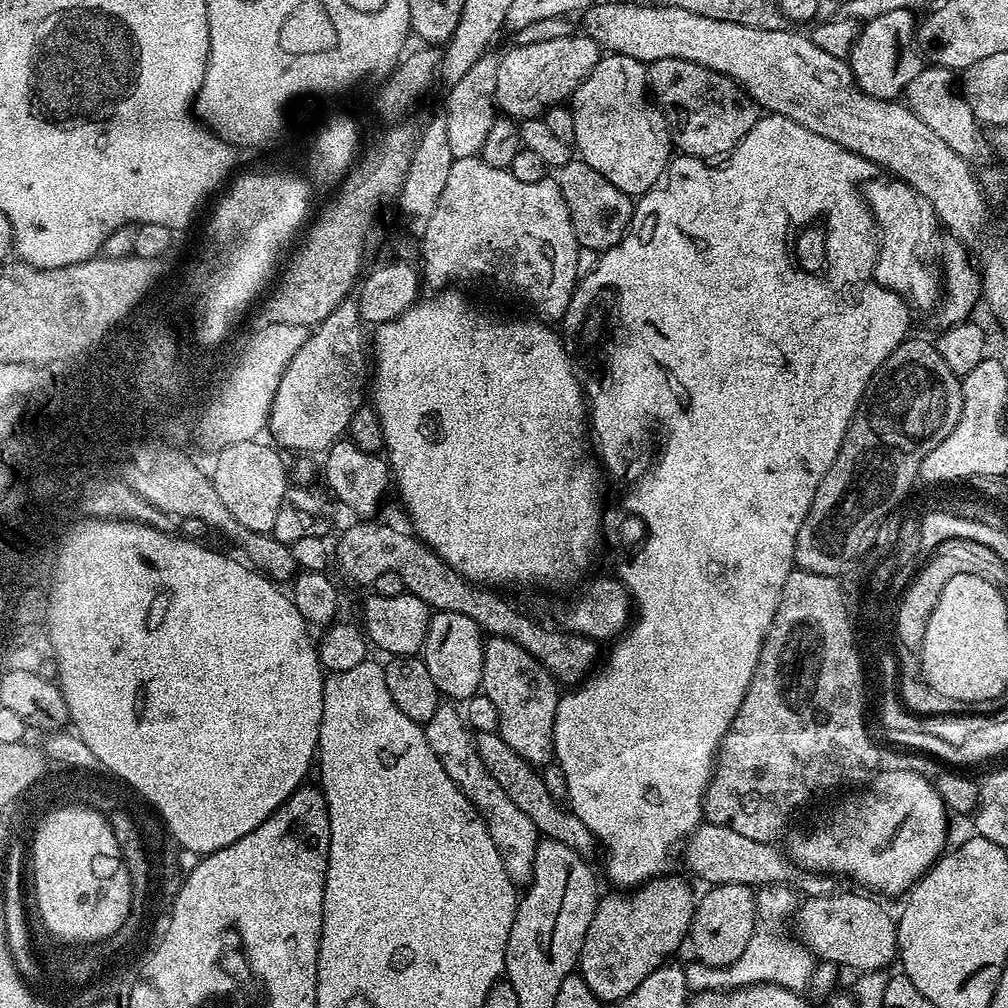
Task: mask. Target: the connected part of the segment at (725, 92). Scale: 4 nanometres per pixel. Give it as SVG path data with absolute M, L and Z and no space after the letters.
M662 58L651 61L647 70L650 95L668 119L673 145L685 156L727 157L743 136L750 134L762 115L761 109L740 85L706 66L682 58Z

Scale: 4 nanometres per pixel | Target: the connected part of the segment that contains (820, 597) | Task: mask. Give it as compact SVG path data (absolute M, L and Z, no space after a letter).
M794 570L786 578L786 586L782 586L780 601L776 607L774 620L770 622L770 630L764 639L760 657L756 663L754 674L750 678L750 686L746 690L746 698L742 698L742 706L738 706L738 714L724 736L724 743L716 757L716 766L712 781L704 795L703 819L709 824L726 826L743 837L752 838L757 842L771 844L779 841L778 838L788 828L788 823L811 802L815 796L828 792L831 788L840 788L843 784L860 784L871 781L881 767L882 752L873 750L865 739L864 731L860 728L860 672L857 672L856 654L852 649L852 640L848 632L847 620L844 620L844 607L842 600L846 595L845 589L840 589L841 581L835 576L814 574Z

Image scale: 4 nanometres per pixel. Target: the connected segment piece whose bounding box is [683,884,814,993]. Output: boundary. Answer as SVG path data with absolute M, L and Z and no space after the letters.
M770 884L756 892L758 923L756 933L750 938L742 958L725 968L711 968L699 962L685 963L686 984L693 993L719 992L734 988L745 988L751 984L777 984L791 992L803 993L809 987L814 967L814 957L799 939L782 934L784 919L791 917L798 907L798 896L791 887Z

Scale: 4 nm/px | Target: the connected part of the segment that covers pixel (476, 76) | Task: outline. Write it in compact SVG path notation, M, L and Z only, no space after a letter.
M487 50L483 53L464 77L447 91L449 94L444 113L448 122L449 147L455 159L479 155L481 146L485 144L486 136L490 132L490 126L497 117L495 99L501 53L494 51Z

